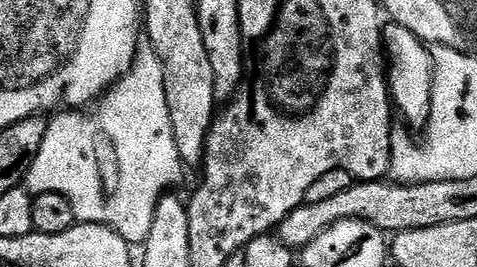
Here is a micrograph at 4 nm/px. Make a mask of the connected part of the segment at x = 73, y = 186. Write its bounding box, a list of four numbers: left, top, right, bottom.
[24,46,184,246]

